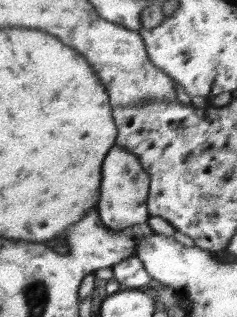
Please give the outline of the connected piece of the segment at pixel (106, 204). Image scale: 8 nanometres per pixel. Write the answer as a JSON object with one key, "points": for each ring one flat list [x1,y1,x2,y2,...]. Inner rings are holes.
{"points":[[113,146,113,152,109,152,109,160,105,160,105,180,101,180,101,204,97,204,101,223,115,231,147,223,149,209,146,202,149,186,149,173,141,166,138,156,119,146]]}

